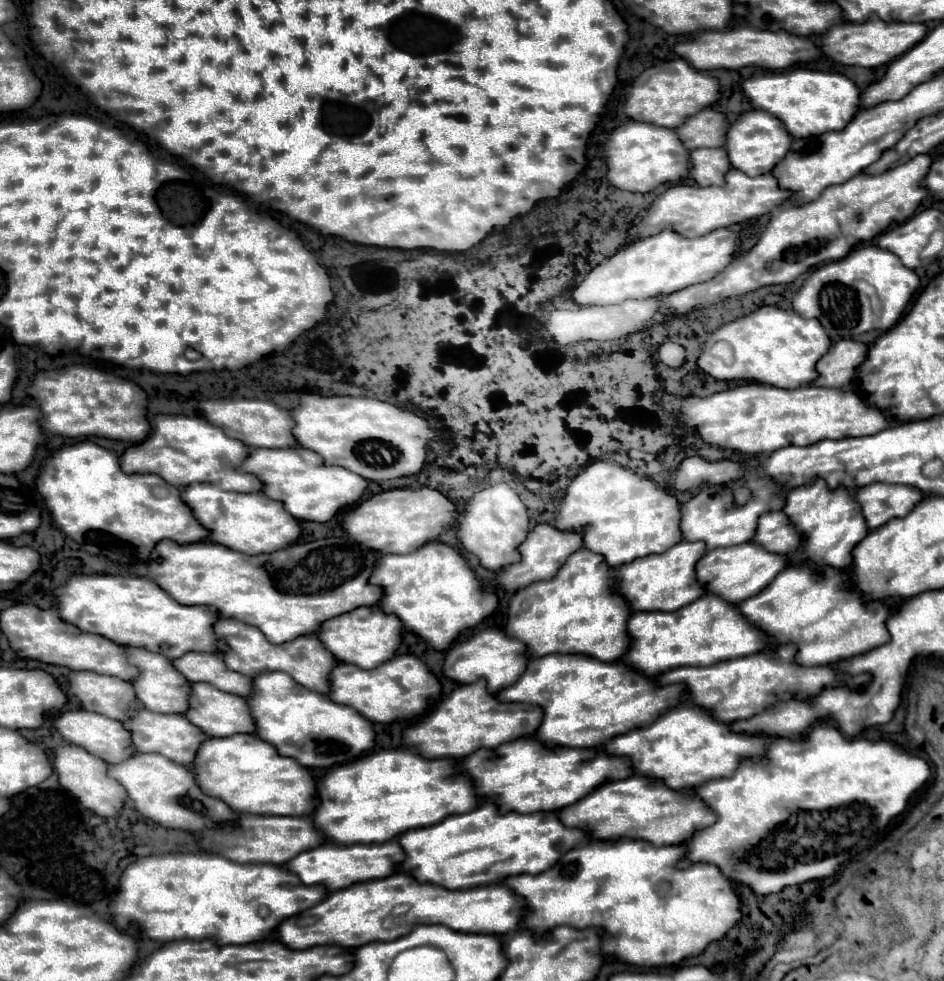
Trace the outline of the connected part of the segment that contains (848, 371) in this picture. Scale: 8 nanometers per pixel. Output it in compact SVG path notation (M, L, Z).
M839 340L831 350L817 362L819 378L815 386L827 388L847 388L857 376L857 368L865 362L867 344L855 340Z

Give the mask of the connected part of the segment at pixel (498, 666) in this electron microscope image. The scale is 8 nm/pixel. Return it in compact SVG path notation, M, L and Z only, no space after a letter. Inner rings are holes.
M485 628L485 630L475 632L465 642L453 646L447 652L443 672L445 672L445 676L449 676L449 678L453 678L455 682L461 682L461 684L473 684L479 678L485 678L487 684L489 684L489 692L497 692L497 690L501 692L503 688L517 682L517 678L525 672L527 662L529 662L527 646L521 640L511 638L503 630L497 632L497 630Z

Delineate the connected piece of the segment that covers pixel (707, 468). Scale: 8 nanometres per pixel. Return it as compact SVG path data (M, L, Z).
M699 456L687 458L681 462L679 470L673 474L673 488L679 492L685 492L689 488L697 488L703 482L705 484L729 484L733 480L733 492L735 502L745 504L749 500L749 490L745 488L743 480L743 468L737 462L721 460L721 462L707 462Z

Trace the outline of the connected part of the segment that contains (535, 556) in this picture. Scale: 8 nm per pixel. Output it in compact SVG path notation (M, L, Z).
M537 524L527 540L519 546L519 552L523 556L521 562L517 564L511 564L507 566L501 574L499 574L499 584L509 590L509 592L515 592L519 588L525 588L533 582L539 582L539 580L551 580L557 570L563 566L563 562L573 554L577 552L579 548L583 546L583 536L581 532L573 532L573 530L559 530L555 528L553 524Z

